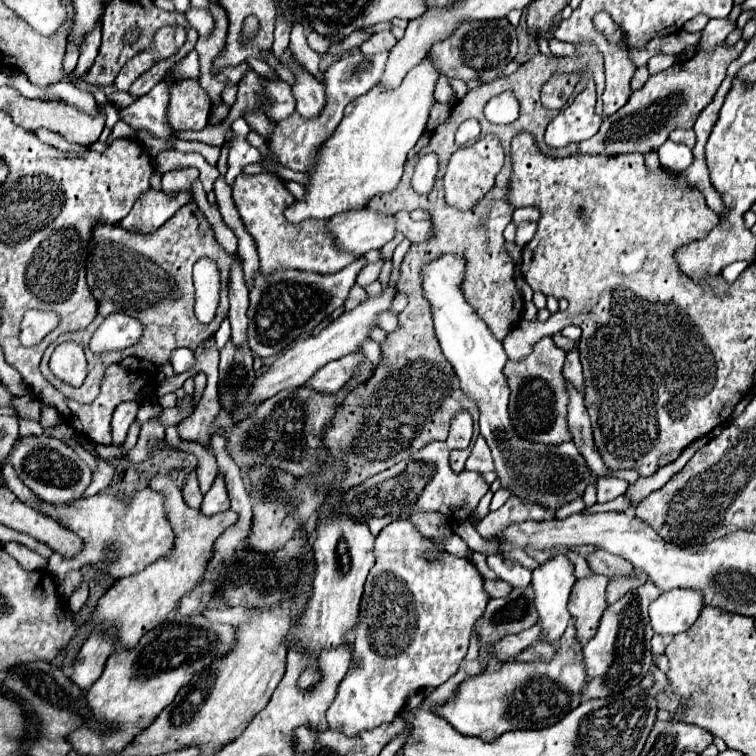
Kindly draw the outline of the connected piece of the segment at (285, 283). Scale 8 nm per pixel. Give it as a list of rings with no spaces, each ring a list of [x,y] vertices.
[[[359,258],[351,266],[343,268],[337,274],[321,276],[307,274],[299,270],[283,270],[263,276],[261,272],[255,276],[255,284],[251,290],[251,304],[247,310],[249,318],[249,346],[261,356],[277,356],[285,348],[289,348],[301,334],[309,334],[325,316],[329,316],[335,308],[343,306],[351,286],[359,270],[365,266],[365,258]]]

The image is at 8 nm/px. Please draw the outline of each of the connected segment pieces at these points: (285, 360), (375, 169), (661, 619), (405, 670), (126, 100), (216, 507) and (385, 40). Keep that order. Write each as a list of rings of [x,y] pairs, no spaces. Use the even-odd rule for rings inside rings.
[[[407,238],[397,246],[397,250],[395,250],[395,254],[393,254],[393,268],[391,268],[389,284],[381,290],[379,296],[369,296],[369,298],[367,298],[365,302],[361,302],[357,308],[353,308],[353,310],[349,310],[349,312],[343,312],[337,320],[333,320],[327,328],[323,328],[323,330],[319,332],[319,336],[309,336],[309,338],[305,338],[305,340],[299,340],[295,346],[291,346],[289,350],[285,350],[285,352],[271,364],[271,368],[269,368],[261,378],[257,378],[257,380],[253,382],[253,390],[251,390],[249,402],[253,402],[253,404],[255,404],[255,402],[263,402],[263,400],[275,396],[277,392],[281,392],[281,390],[285,390],[285,388],[297,388],[297,384],[299,384],[299,386],[305,386],[305,384],[311,380],[311,376],[313,376],[319,368],[323,368],[327,362],[331,362],[331,360],[335,360],[335,358],[341,358],[341,356],[347,356],[347,354],[351,354],[351,352],[357,352],[357,350],[363,346],[363,342],[367,342],[367,340],[371,338],[371,328],[377,326],[377,316],[379,316],[381,312],[387,312],[387,310],[391,308],[391,302],[393,302],[395,294],[397,294],[399,264],[401,264],[401,260],[403,260],[403,254],[409,250],[409,246],[411,246],[411,242],[409,242]]]
[[[427,56],[427,58],[423,58],[423,62],[419,62],[415,68],[409,70],[409,74],[403,78],[399,88],[383,88],[377,84],[375,88],[371,88],[371,92],[367,92],[367,94],[355,98],[351,104],[347,104],[345,118],[341,120],[335,134],[319,150],[317,164],[309,172],[311,180],[307,184],[307,194],[303,196],[303,200],[297,200],[291,208],[285,210],[285,218],[289,222],[299,222],[305,218],[331,218],[339,212],[347,212],[347,210],[365,206],[375,194],[391,192],[397,186],[397,182],[401,180],[403,164],[407,160],[409,150],[413,150],[413,146],[425,132],[429,112],[435,104],[433,92],[435,92],[437,78],[439,78],[439,70],[437,70],[435,62]]]
[[[669,590],[649,604],[651,626],[655,634],[681,634],[699,616],[703,608],[703,598],[697,590]]]
[[[403,518],[403,520],[395,520],[391,524],[387,524],[377,540],[375,540],[375,566],[369,570],[369,576],[367,576],[367,582],[365,582],[365,592],[363,592],[363,600],[361,600],[361,608],[359,608],[359,620],[353,628],[353,636],[355,636],[355,642],[353,642],[353,662],[351,662],[351,670],[349,674],[341,680],[339,688],[337,688],[337,696],[333,700],[333,704],[329,706],[327,710],[327,722],[329,722],[329,728],[331,730],[341,730],[345,736],[359,736],[359,732],[365,732],[365,730],[371,730],[371,728],[377,728],[379,724],[385,724],[385,722],[391,722],[395,720],[395,716],[399,716],[399,712],[405,710],[407,706],[407,698],[415,692],[421,692],[425,688],[437,688],[441,686],[443,682],[447,682],[459,668],[459,662],[465,658],[467,654],[467,648],[469,648],[469,634],[471,634],[471,628],[475,624],[475,620],[479,620],[479,616],[485,612],[485,606],[489,602],[489,596],[485,594],[483,590],[483,578],[481,574],[477,572],[475,564],[469,562],[469,560],[463,560],[463,558],[457,558],[453,554],[447,552],[447,556],[443,556],[443,560],[427,560],[427,556],[423,556],[423,552],[427,552],[427,544],[431,544],[431,538],[425,538],[417,526],[409,520],[409,518]]]
[[[103,88],[105,90],[105,94],[107,94],[107,98],[115,104],[115,106],[119,106],[119,108],[123,108],[123,106],[129,106],[129,104],[133,104],[137,98],[135,96],[131,96],[129,92],[113,92],[113,88]]]
[[[221,476],[215,478],[211,490],[203,496],[203,504],[201,504],[201,512],[205,516],[213,516],[213,514],[219,514],[223,510],[229,508],[229,498],[227,498],[227,490],[225,490],[225,482]]]
[[[387,30],[387,32],[377,32],[377,34],[373,34],[369,40],[365,40],[365,42],[359,46],[359,50],[369,56],[369,54],[379,54],[379,52],[383,52],[383,50],[389,50],[389,48],[393,48],[395,44],[397,44],[395,36],[391,34],[391,30]]]

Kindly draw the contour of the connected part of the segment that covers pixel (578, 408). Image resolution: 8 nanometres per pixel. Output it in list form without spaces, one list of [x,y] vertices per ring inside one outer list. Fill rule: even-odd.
[[[567,384],[567,390],[569,390],[569,406],[567,406],[569,408],[569,430],[573,434],[573,442],[583,454],[583,458],[587,460],[587,466],[593,472],[599,472],[603,478],[607,478],[611,470],[603,464],[603,458],[599,456],[599,450],[595,448],[591,422],[589,422],[589,414],[587,414],[583,396],[569,384]]]

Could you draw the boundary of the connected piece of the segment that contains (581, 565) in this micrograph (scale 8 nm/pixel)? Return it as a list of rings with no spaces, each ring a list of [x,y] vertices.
[[[565,550],[565,556],[575,564],[575,576],[577,578],[585,578],[585,576],[591,574],[591,570],[589,570],[589,566],[587,566],[583,556],[579,556],[577,552],[571,552],[571,550]]]

